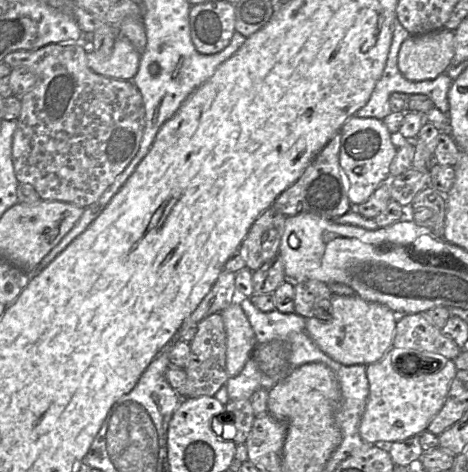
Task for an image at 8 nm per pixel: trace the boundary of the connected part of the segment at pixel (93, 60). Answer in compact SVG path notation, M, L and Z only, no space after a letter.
M124 36L115 39L112 53L103 57L94 50L87 51L87 65L96 74L132 81L139 69L141 54Z

